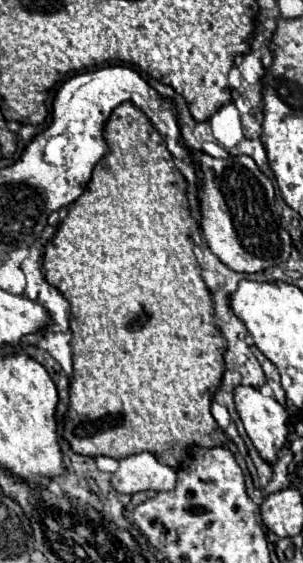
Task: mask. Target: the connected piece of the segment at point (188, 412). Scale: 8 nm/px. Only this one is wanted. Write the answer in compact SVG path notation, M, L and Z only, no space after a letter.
M132 102L120 104L110 120L106 122L104 130L106 142L110 146L110 154L104 156L94 172L92 180L86 186L84 194L68 208L66 220L60 222L56 236L48 242L46 254L44 254L44 270L46 270L46 280L58 288L66 300L70 300L72 306L72 318L70 318L70 328L72 328L72 356L74 356L74 378L70 384L70 410L64 422L64 438L70 442L72 450L78 454L86 456L110 456L110 458L126 458L132 454L140 452L152 452L162 464L178 468L182 460L186 458L186 452L192 446L202 446L202 448L214 448L214 446L224 446L226 444L226 434L224 430L216 424L214 416L210 414L210 404L212 404L212 394L220 388L222 376L224 376L224 352L226 352L226 338L218 330L214 322L214 302L210 290L206 292L206 284L202 280L202 268L194 256L194 240L192 240L192 228L194 228L194 218L190 212L190 202L186 198L186 180L182 172L176 168L172 154L166 148L164 136L152 126L148 116Z

